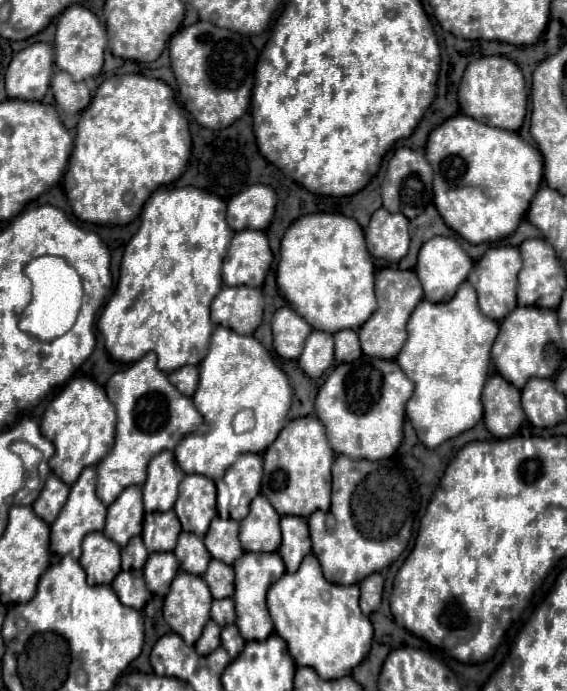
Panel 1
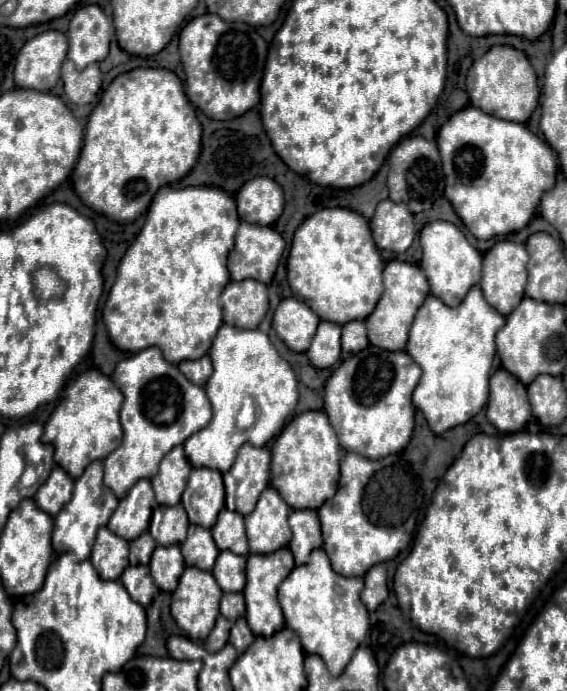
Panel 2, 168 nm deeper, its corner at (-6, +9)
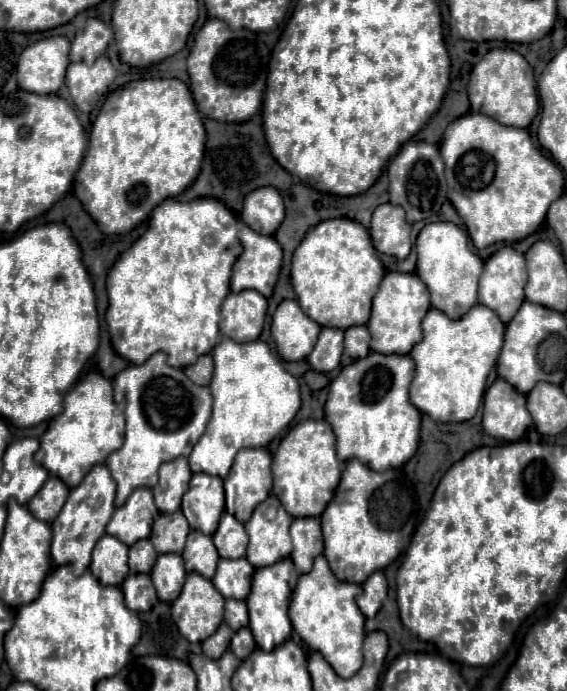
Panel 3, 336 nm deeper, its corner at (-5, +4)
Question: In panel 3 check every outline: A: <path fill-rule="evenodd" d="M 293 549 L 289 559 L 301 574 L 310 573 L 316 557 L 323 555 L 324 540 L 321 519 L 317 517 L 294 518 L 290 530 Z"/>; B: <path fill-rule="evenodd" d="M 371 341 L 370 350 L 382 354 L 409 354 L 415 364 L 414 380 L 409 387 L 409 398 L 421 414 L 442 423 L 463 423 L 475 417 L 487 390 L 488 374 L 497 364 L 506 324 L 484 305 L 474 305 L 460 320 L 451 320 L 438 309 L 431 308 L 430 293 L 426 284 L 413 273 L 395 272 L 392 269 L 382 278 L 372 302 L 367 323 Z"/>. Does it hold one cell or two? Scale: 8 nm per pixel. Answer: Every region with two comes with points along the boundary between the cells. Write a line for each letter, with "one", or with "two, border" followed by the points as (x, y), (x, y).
A: one
B: two, border (430, 307), (421, 321), (422, 337), (409, 351), (409, 354)

